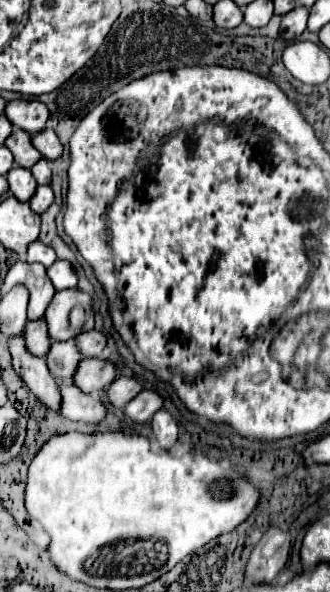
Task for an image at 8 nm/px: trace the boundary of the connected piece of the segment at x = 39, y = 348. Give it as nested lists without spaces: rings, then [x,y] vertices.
[[[37,319],[37,321],[31,321],[27,325],[25,343],[29,345],[31,353],[37,353],[37,357],[45,357],[49,353],[51,339],[47,333],[47,321],[45,319]]]

